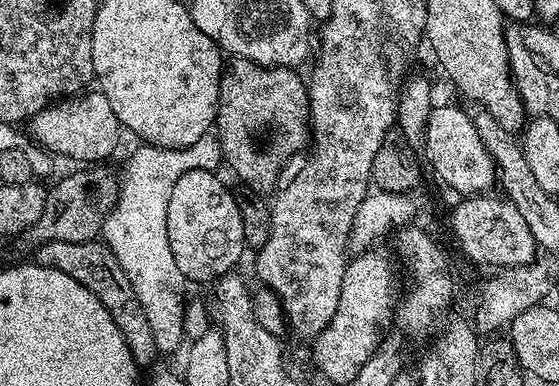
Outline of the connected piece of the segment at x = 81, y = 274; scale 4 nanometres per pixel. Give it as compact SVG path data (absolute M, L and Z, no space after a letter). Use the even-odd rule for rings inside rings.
M93 240L90 242L45 242L39 247L35 261L42 266L53 266L55 270L66 272L70 280L78 280L110 312L114 324L118 324L118 332L126 340L130 348L132 358L136 361L137 367L144 368L158 357L154 332L147 322L146 312L143 311L136 298L135 290L128 279L126 271L116 260L116 253L111 250L103 241Z

